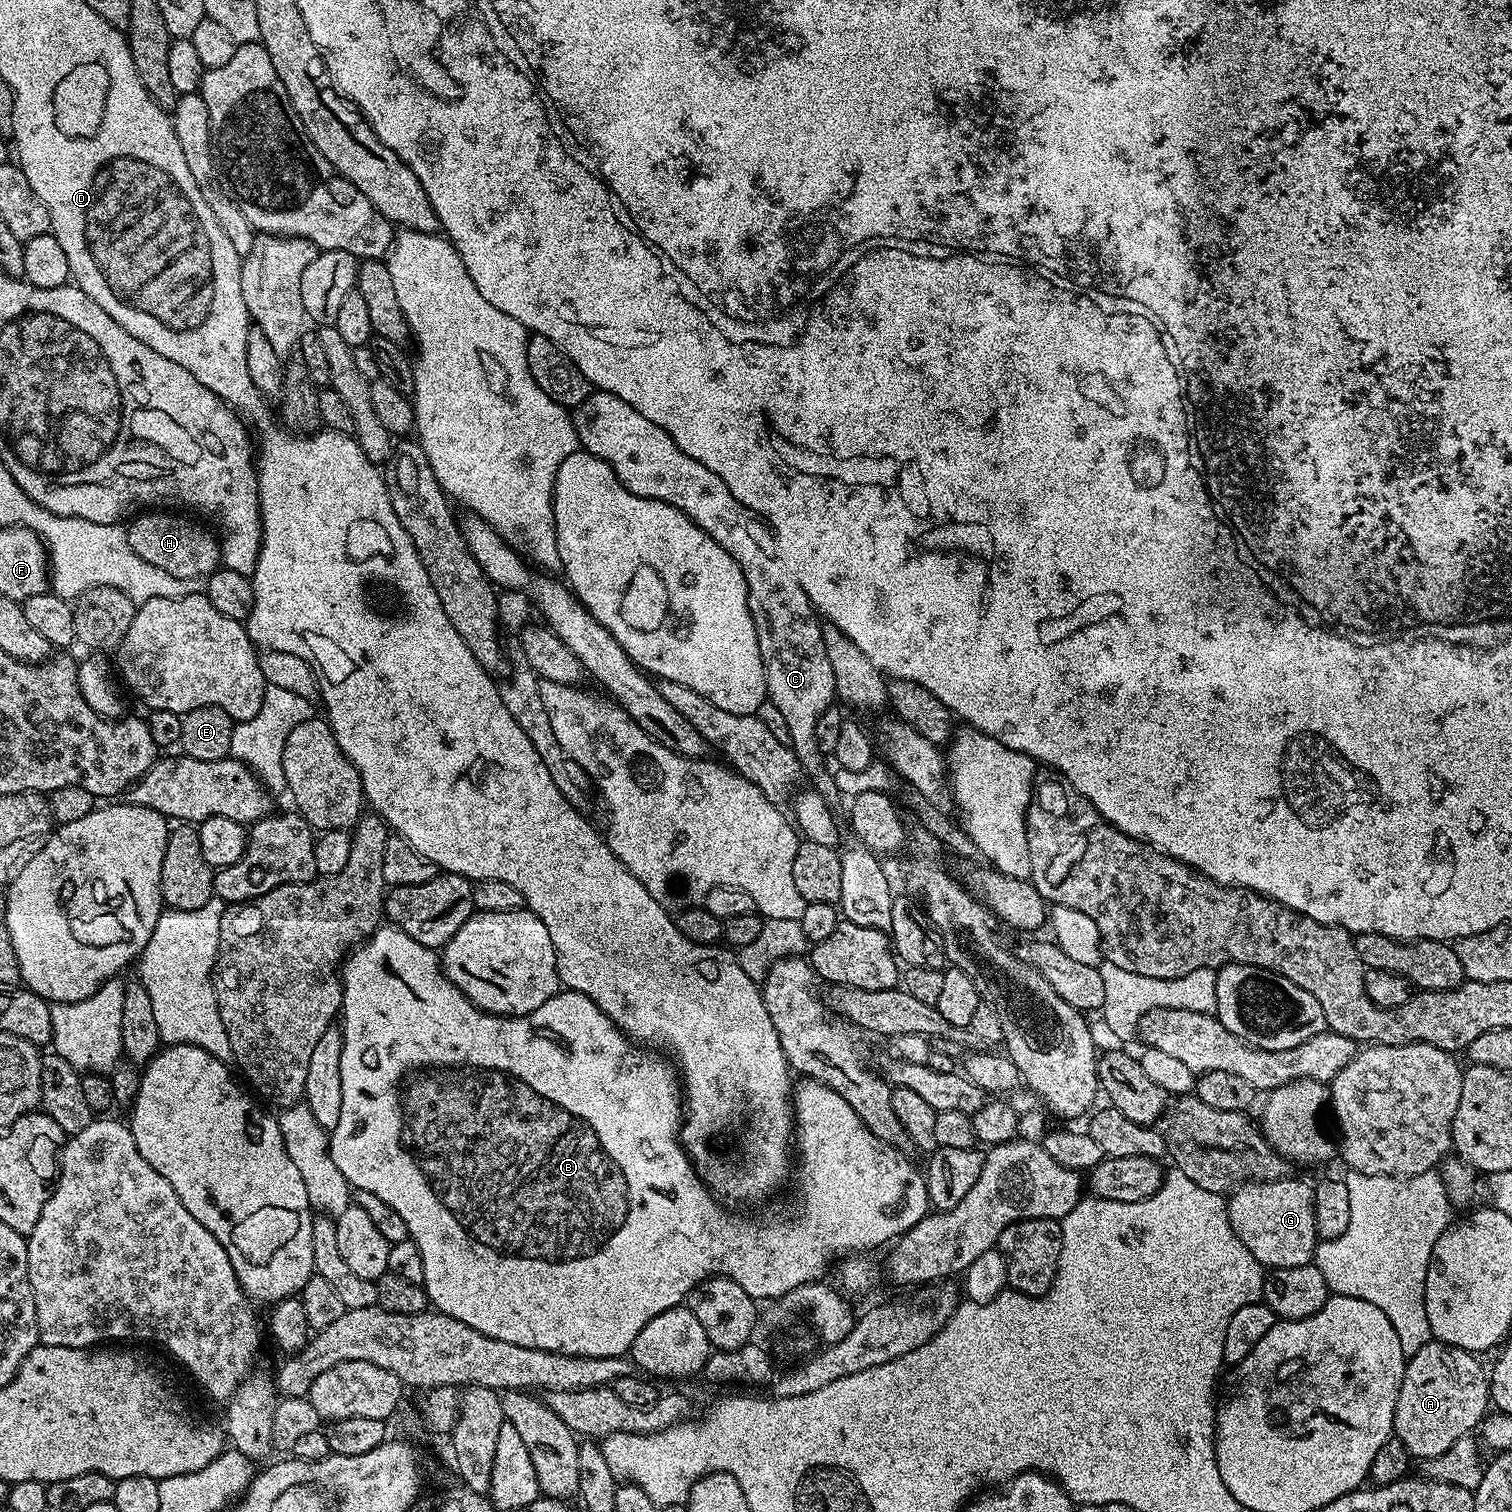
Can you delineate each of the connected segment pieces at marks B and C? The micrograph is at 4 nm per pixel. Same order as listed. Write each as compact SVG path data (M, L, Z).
M391 926L377 928L345 959L342 979L342 1114L338 1126L330 1129L328 1156L334 1158L334 1166L342 1170L342 1178L346 1178L349 1186L355 1190L370 1190L370 1194L382 1198L382 1202L406 1222L408 1235L418 1246L418 1254L422 1254L422 1287L428 1295L429 1305L450 1318L458 1318L458 1322L464 1322L483 1336L498 1338L498 1342L514 1342L514 1346L530 1346L534 1350L571 1356L624 1356L631 1353L634 1338L638 1338L642 1326L646 1326L650 1318L681 1307L690 1290L709 1276L721 1275L738 1282L738 1286L757 1302L775 1300L803 1284L823 1281L824 1271L831 1266L832 1260L847 1252L864 1252L887 1240L895 1241L930 1211L925 1173L916 1169L905 1153L874 1138L862 1118L850 1110L850 1105L834 1094L830 1086L817 1080L801 1079L791 1095L798 1176L800 1172L800 1209L796 1216L772 1220L769 1224L764 1220L747 1220L744 1216L723 1212L728 1210L705 1188L678 1139L682 1123L682 1084L677 1069L667 1059L637 1047L597 1004L586 998L586 994L561 990L529 1016L494 1016L482 1012L468 1001L454 982L450 982L437 949L422 946L401 928Z
M593 391L577 404L571 413L572 424L576 428L576 439L583 451L594 454L614 470L614 474L630 490L651 500L661 500L674 505L686 514L742 570L742 578L748 587L748 609L754 618L754 630L758 634L758 650L764 667L764 687L766 699L778 706L790 730L790 747L798 758L803 773L812 779L811 787L827 804L839 805L840 788L832 777L830 769L824 765L825 753L818 746L818 718L827 708L833 707L837 699L834 686L834 670L826 655L826 642L821 617L808 600L806 590L791 576L776 551L776 537L772 529L757 516L714 474L706 470L702 462L694 462L662 430L654 426L650 418L642 418L630 402L622 402L609 392Z

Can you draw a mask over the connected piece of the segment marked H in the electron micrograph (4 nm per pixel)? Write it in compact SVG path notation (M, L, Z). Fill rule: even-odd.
M148 510L137 515L135 517L137 520L132 525L127 525L126 528L130 550L134 550L134 554L138 554L138 558L142 558L142 562L150 562L150 566L158 566L160 569L166 570L166 574L174 574L174 578L194 578L195 576L207 578L222 564L219 539L203 523L195 524L194 521L187 520L184 516L171 516L168 512L171 511Z

